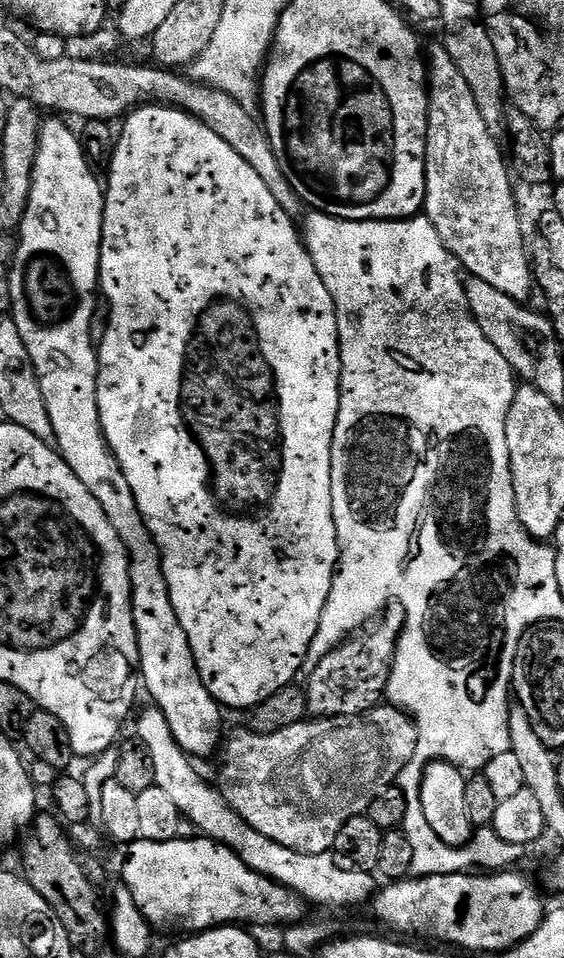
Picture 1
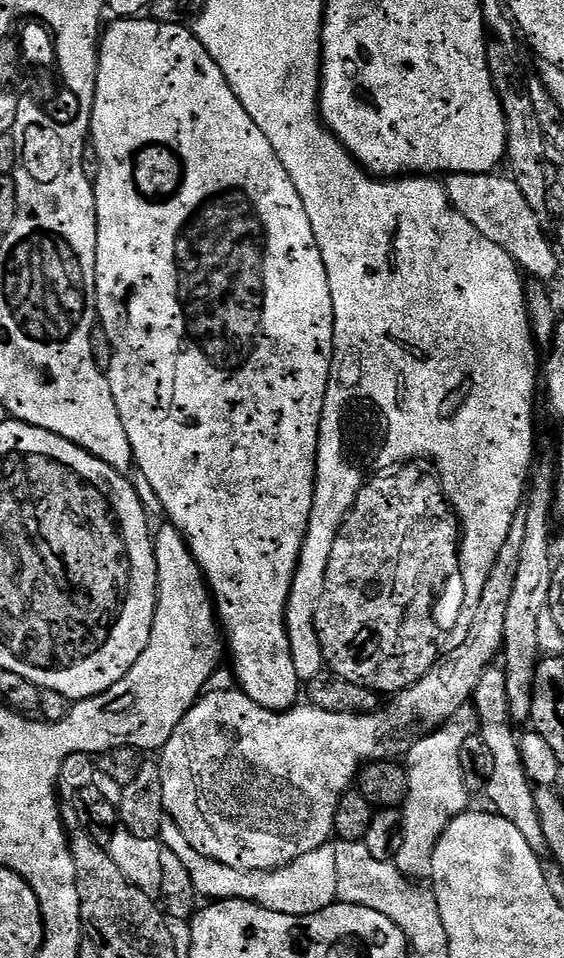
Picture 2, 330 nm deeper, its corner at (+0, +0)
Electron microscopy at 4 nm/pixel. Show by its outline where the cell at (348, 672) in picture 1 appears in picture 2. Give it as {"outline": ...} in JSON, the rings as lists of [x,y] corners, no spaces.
{"outline":[[[409,462],[391,474],[376,474],[365,483],[364,489],[356,496],[356,505],[349,512],[340,528],[340,537],[334,542],[334,550],[330,550],[330,562],[326,566],[326,586],[316,611],[316,631],[320,633],[320,645],[324,655],[327,671],[346,678],[346,682],[354,682],[358,686],[368,688],[377,694],[395,694],[414,686],[436,665],[442,649],[436,639],[440,632],[436,629],[436,616],[432,611],[436,608],[436,595],[444,588],[444,583],[451,576],[457,575],[460,567],[460,521],[456,518],[452,505],[444,495],[435,471],[428,472],[416,462]]]}

